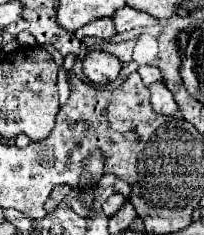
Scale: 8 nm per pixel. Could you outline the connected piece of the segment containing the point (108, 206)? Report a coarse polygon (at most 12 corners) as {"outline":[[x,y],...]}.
{"outline":[[114,193],[104,201],[102,211],[112,217],[126,197]]}

